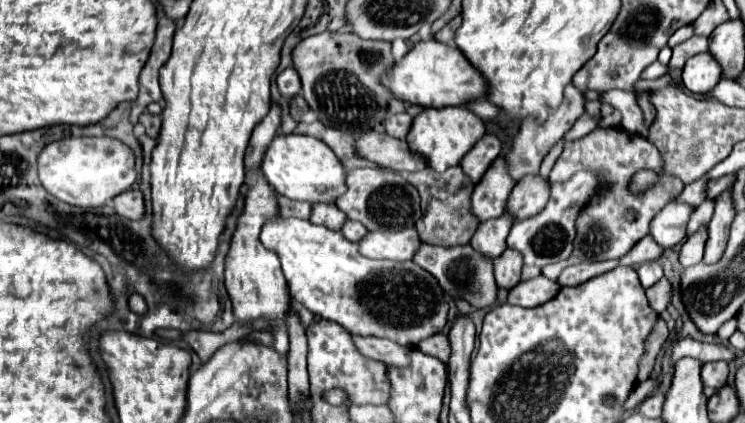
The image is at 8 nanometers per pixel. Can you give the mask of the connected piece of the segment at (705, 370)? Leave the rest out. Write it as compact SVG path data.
M708 362L702 366L702 382L704 386L712 386L712 388L722 388L726 384L728 378L728 364L726 362Z

